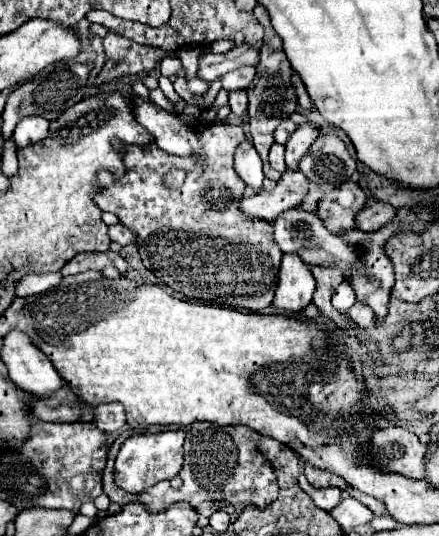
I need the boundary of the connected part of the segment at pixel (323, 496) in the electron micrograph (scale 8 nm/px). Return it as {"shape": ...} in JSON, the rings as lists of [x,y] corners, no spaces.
{"shape":[[[304,473],[298,475],[298,485],[300,485],[302,491],[312,497],[319,508],[326,512],[336,507],[342,497],[342,491],[338,488],[316,489],[308,482]]]}

